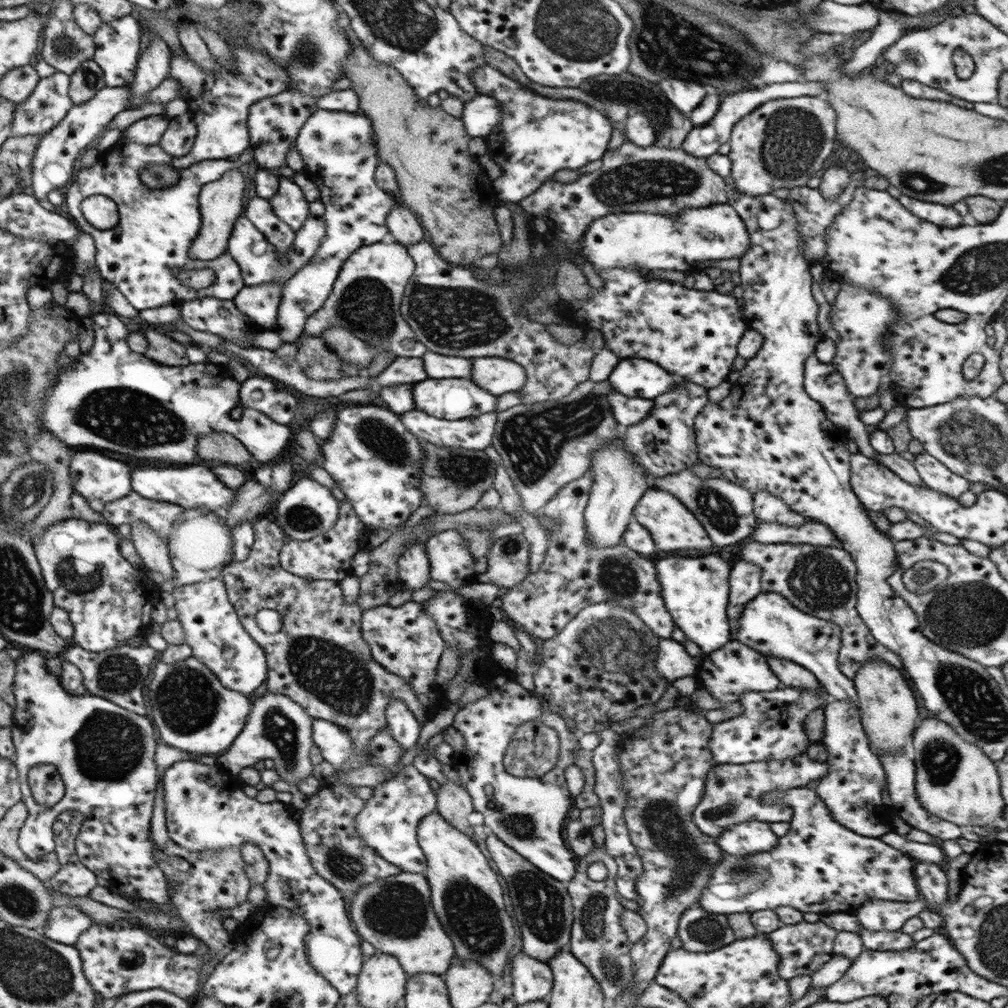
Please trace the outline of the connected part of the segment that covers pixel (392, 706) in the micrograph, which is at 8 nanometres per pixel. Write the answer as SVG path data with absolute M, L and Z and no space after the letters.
M392 699L387 704L385 715L387 726L399 747L402 747L403 752L416 746L422 726L420 726L419 720L408 710L405 702L400 699Z

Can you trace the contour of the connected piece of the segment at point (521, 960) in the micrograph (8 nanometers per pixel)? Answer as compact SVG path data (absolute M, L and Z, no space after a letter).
M523 950L512 958L513 997L521 1005L533 1000L547 1000L554 978L548 963L536 960Z

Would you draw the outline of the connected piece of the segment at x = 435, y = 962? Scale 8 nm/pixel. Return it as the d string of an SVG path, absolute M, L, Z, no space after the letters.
M402 873L380 878L378 882L364 885L355 893L356 896L347 904L347 908L354 929L362 939L377 948L378 952L396 957L408 976L426 973L443 976L448 971L455 955L455 946L434 913L430 887L424 873Z

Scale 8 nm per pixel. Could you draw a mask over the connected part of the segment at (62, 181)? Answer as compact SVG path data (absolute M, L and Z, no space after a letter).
M108 87L100 89L90 101L74 105L68 114L39 142L34 161L34 196L38 200L47 198L47 194L57 188L65 189L74 178L72 170L78 154L96 138L104 127L119 113L129 108L133 92L126 87Z

